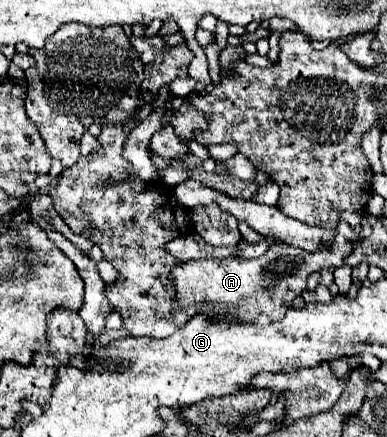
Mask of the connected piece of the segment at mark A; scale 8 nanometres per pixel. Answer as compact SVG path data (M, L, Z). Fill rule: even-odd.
M340 222L336 226L336 240L332 240L332 248L320 248L320 252L304 252L294 246L270 244L266 254L252 260L238 256L230 256L226 260L188 260L172 272L172 282L178 290L176 300L182 306L208 304L208 314L220 312L238 316L240 320L256 320L258 314L268 312L272 320L280 320L292 306L294 296L302 294L306 288L306 278L312 272L342 266L344 256L352 254L358 238L360 236L354 234L348 222Z

